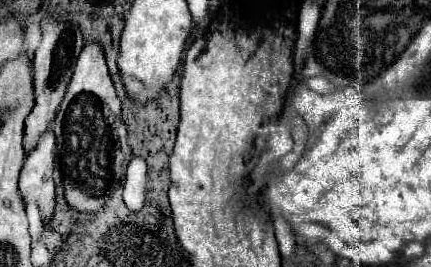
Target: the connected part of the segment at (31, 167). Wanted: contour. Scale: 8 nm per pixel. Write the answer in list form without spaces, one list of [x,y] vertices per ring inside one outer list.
[[[47,128],[39,138],[37,146],[29,152],[19,178],[19,188],[25,202],[29,200],[39,202],[43,222],[47,222],[53,216],[55,204],[55,180],[53,180],[55,146],[57,146],[55,132],[53,128]]]

